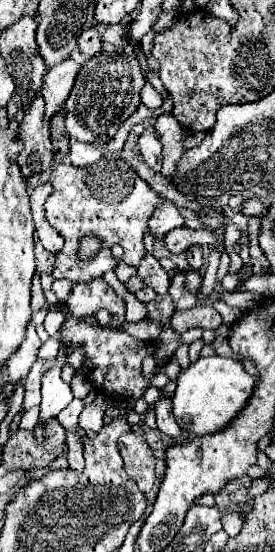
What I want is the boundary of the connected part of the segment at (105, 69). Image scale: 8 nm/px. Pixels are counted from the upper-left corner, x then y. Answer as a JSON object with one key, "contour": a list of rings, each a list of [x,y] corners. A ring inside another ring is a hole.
{"contour":[[[100,53],[86,61],[76,77],[76,85],[66,101],[66,131],[72,139],[82,143],[108,143],[118,127],[138,109],[140,89],[144,85],[144,75],[136,57],[122,53],[118,59],[110,59],[106,53]],[[80,101],[84,101],[80,105]]]}

